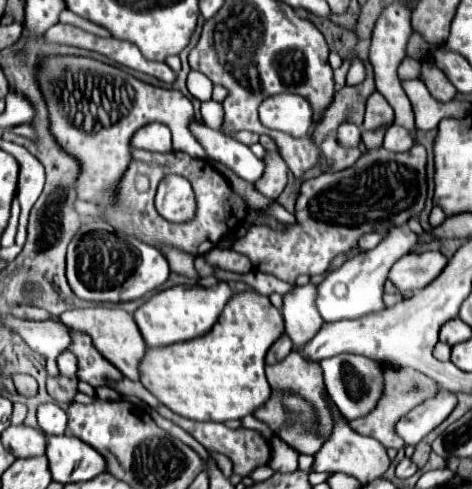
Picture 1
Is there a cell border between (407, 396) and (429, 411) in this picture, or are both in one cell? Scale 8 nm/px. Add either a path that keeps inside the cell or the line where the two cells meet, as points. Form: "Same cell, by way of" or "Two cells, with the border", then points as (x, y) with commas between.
Two cells, with the border (406, 446), (401, 436), (397, 435), (394, 426), (397, 424), (397, 421), (401, 420), (401, 417), (404, 417), (417, 405), (437, 395), (440, 388)

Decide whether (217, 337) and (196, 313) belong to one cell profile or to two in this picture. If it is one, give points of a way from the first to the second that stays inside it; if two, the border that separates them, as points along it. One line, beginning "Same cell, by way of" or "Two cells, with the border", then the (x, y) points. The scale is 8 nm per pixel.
Two cells, with the border (171, 345), (181, 341), (187, 342), (208, 333), (218, 321), (225, 305), (233, 295)

